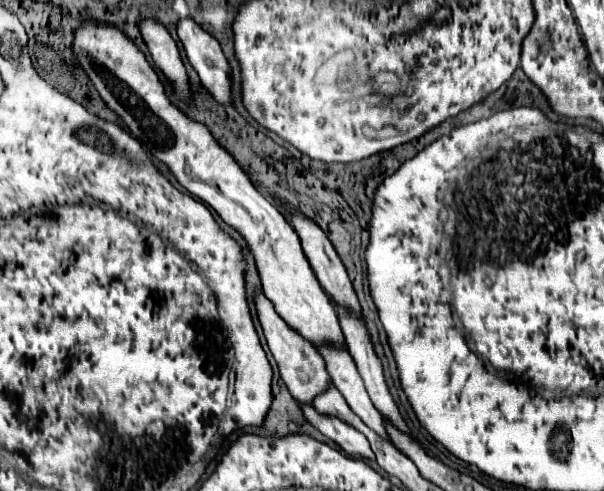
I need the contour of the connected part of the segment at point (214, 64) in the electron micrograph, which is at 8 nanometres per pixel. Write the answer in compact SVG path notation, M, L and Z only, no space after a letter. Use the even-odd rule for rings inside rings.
M194 18L178 20L178 38L184 44L188 62L198 72L206 90L222 104L230 100L230 66L214 36L210 36Z

